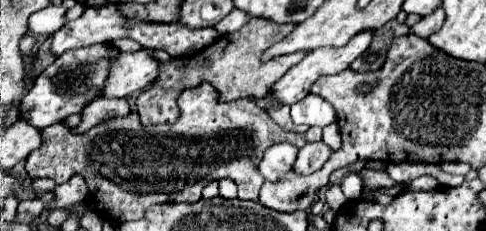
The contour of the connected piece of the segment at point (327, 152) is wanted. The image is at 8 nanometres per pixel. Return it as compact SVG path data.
M309 142L307 146L303 146L299 150L297 156L297 164L295 164L295 172L299 174L311 174L323 168L323 164L329 160L329 156L333 154L333 150L323 142Z

